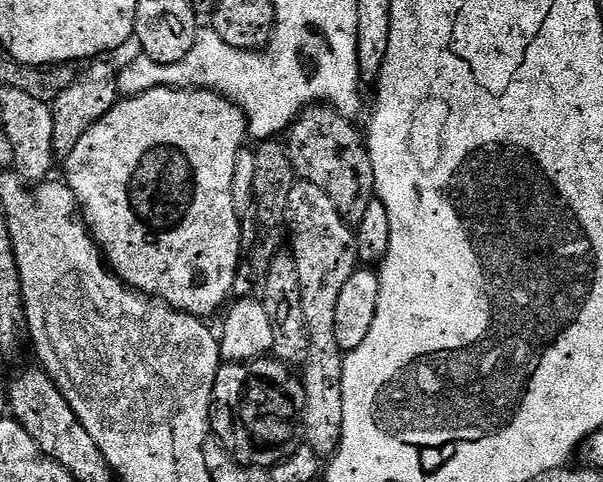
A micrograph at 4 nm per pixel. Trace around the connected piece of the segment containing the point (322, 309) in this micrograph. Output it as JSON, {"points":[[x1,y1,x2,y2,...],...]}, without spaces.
{"points":[[302,180,291,187,284,224,289,225,288,248,296,265,303,315,312,349,305,370,309,373,332,374,341,369,341,350,335,343,334,333,335,303,339,303,339,291,343,291,343,283,347,283,349,274,354,272,358,264,357,238,354,230,335,211,331,199,319,187]]}

